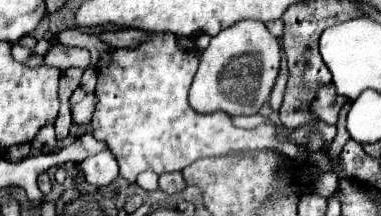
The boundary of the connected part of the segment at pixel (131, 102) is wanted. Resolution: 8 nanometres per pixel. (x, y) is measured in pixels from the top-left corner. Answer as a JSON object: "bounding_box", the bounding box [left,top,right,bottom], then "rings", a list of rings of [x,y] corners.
{"bounding_box":[91,34,305,182],"rings":[[[151,34],[141,48],[127,48],[127,50],[113,50],[111,62],[97,70],[97,106],[91,120],[91,134],[97,140],[109,144],[111,152],[119,162],[119,176],[127,182],[135,182],[139,172],[153,170],[153,172],[181,172],[183,168],[191,166],[199,158],[207,156],[225,156],[229,152],[243,152],[243,150],[279,150],[291,160],[303,162],[305,152],[297,148],[289,140],[281,140],[271,122],[263,122],[253,130],[237,128],[231,122],[231,116],[225,112],[213,114],[199,114],[187,102],[187,92],[193,82],[193,76],[199,66],[199,52],[189,52],[177,44],[175,34]]]}

